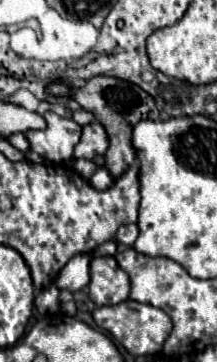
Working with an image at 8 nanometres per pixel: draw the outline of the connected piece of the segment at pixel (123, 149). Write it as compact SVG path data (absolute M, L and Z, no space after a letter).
M93 77L87 81L85 89L73 89L73 91L67 89L65 85L51 85L51 87L47 87L47 93L51 93L51 95L69 95L71 93L73 99L81 107L89 109L95 115L95 119L107 129L111 145L105 153L105 165L107 165L113 179L123 175L123 171L133 163L133 159L137 159L137 151L131 145L133 127L143 119L151 119L151 121L159 119L159 111L157 111L153 99L137 85L117 79L117 77Z

